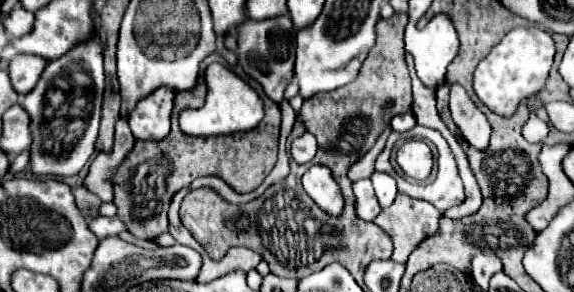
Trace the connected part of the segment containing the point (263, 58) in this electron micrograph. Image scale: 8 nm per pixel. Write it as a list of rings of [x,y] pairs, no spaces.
[[[276,16],[270,20],[248,20],[238,28],[238,56],[240,66],[260,82],[266,96],[274,102],[282,102],[284,88],[292,80],[294,70],[294,48],[296,48],[296,30],[290,16]]]

